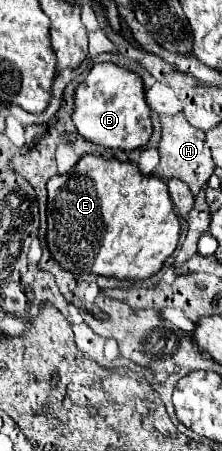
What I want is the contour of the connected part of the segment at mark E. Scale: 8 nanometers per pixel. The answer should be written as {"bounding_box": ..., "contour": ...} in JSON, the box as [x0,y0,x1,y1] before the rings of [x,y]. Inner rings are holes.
{"bounding_box":[47,155,179,279],"contour":[[[85,155],[69,175],[47,181],[47,247],[51,257],[71,273],[89,273],[111,279],[149,279],[161,271],[167,257],[179,241],[179,221],[167,191],[167,183],[157,175],[141,175],[135,163],[105,161],[103,157]]]}

